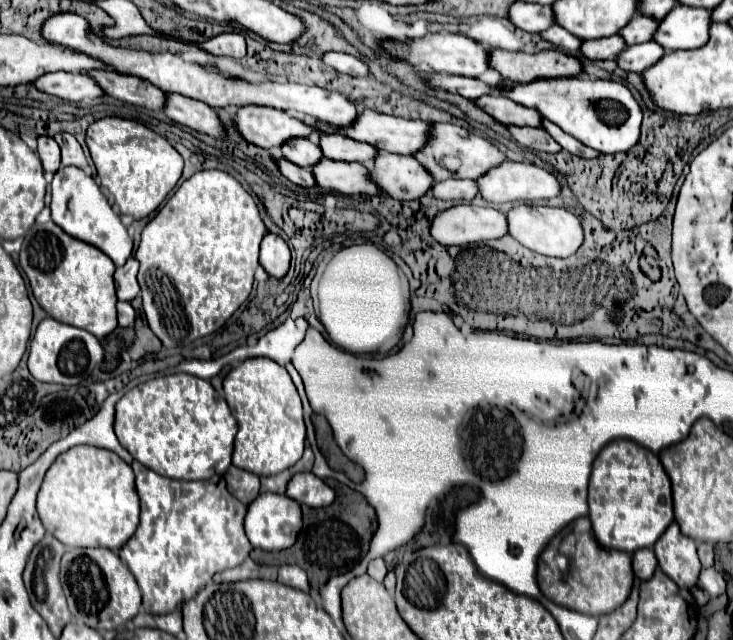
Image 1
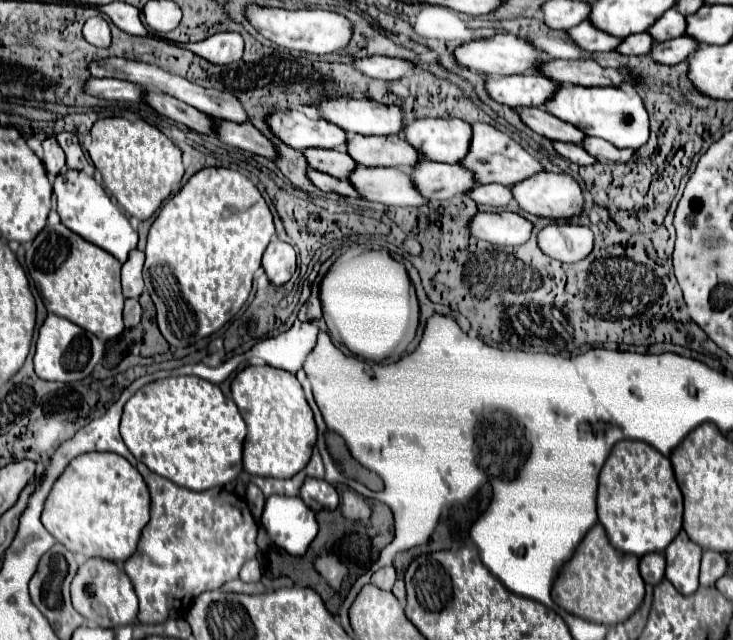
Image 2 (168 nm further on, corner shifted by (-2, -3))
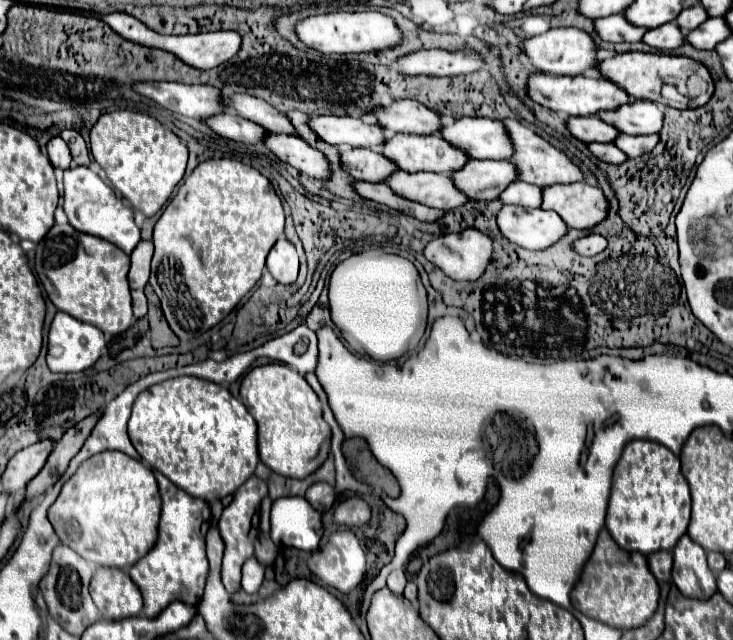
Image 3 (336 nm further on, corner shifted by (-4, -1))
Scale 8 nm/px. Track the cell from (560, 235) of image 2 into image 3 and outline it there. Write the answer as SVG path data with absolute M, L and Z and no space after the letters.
M590 233L586 237L580 237L572 243L572 249L578 253L578 255L584 255L584 257L592 257L596 253L600 253L604 247L608 245L608 241L598 235L598 233Z

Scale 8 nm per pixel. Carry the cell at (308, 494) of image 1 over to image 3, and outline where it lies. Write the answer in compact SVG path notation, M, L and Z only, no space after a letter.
M314 483L314 485L310 485L308 491L306 491L306 499L308 499L308 503L310 503L316 511L324 513L324 511L328 511L328 509L334 505L336 493L334 493L334 487L328 485L328 483Z

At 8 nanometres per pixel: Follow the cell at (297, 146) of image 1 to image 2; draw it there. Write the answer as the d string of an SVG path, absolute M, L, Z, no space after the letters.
M306 149L304 151L312 169L328 173L338 179L348 179L350 173L358 167L358 163L346 151L330 151L330 149Z

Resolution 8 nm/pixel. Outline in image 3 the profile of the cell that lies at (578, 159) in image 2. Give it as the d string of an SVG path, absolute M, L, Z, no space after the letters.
M590 143L588 149L596 159L600 159L604 163L624 163L626 161L624 153L620 149L616 149L612 143Z

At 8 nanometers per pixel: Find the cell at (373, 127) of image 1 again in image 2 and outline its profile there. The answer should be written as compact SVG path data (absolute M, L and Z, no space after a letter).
M416 119L404 131L406 139L426 153L426 159L442 163L460 163L472 141L472 125L462 119Z

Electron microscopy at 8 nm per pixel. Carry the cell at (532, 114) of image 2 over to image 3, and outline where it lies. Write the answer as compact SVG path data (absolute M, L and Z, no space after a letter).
M594 115L566 119L566 127L572 133L572 137L576 137L582 143L592 143L592 141L612 143L614 137L618 135L618 131L612 125L594 119Z

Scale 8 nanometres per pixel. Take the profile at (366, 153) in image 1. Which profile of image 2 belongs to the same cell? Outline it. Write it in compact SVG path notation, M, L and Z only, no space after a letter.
M348 135L348 153L364 167L406 167L414 169L422 161L422 153L398 135L364 137Z

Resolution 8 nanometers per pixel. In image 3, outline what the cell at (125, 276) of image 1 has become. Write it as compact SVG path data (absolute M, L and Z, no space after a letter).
M140 241L136 245L136 249L132 251L130 259L130 271L128 271L128 281L132 289L144 289L144 285L148 283L148 275L150 275L150 259L152 259L154 247L150 241Z

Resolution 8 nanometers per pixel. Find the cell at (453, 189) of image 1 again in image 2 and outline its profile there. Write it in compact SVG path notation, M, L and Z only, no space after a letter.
M498 183L478 185L478 189L472 189L470 197L480 205L490 205L490 207L506 207L514 201L512 189Z

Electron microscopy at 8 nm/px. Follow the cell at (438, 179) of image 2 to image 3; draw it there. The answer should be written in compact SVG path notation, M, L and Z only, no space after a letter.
M468 161L460 171L452 173L452 183L470 199L496 199L508 183L516 179L516 171L508 161Z

